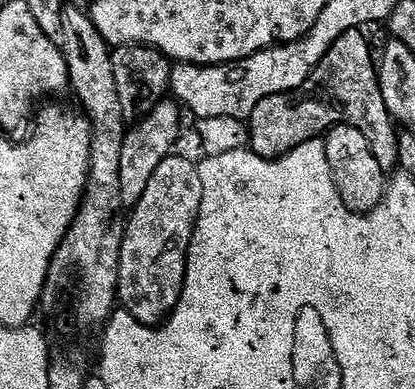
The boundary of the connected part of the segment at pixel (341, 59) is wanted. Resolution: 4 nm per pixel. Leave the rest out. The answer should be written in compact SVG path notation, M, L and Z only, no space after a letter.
M350 29L342 33L299 89L272 94L256 104L248 118L249 148L256 155L271 159L283 157L296 147L321 138L336 123L342 122L356 127L364 139L368 139L372 155L376 155L376 163L380 163L382 170L390 171L397 166L399 130L384 103L376 57L370 54L370 45L364 34L362 29Z

